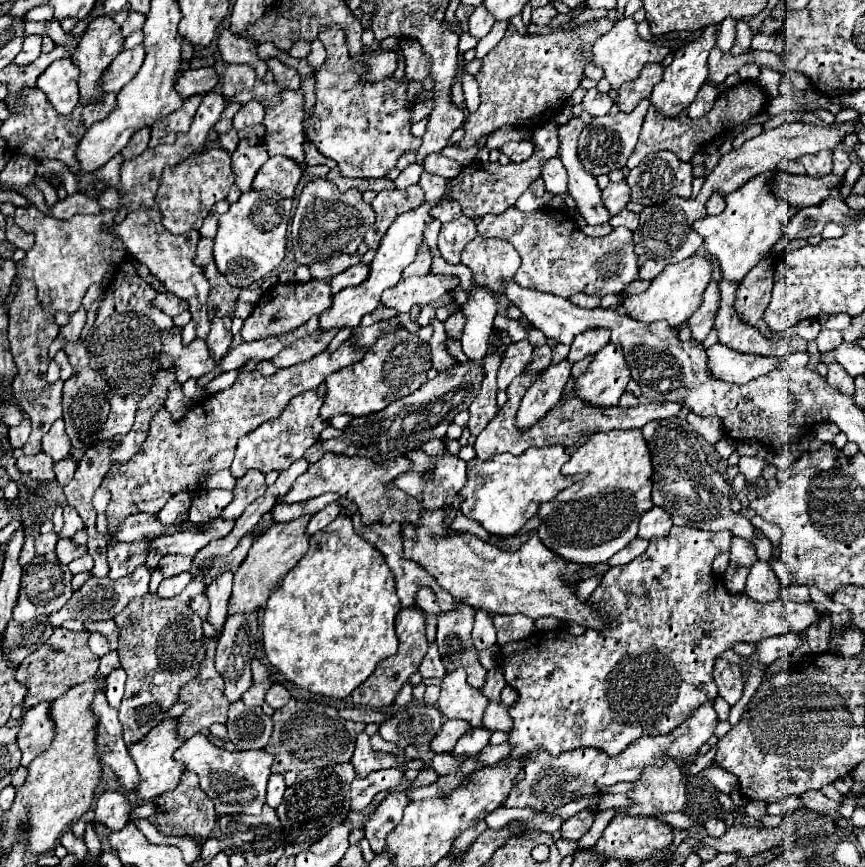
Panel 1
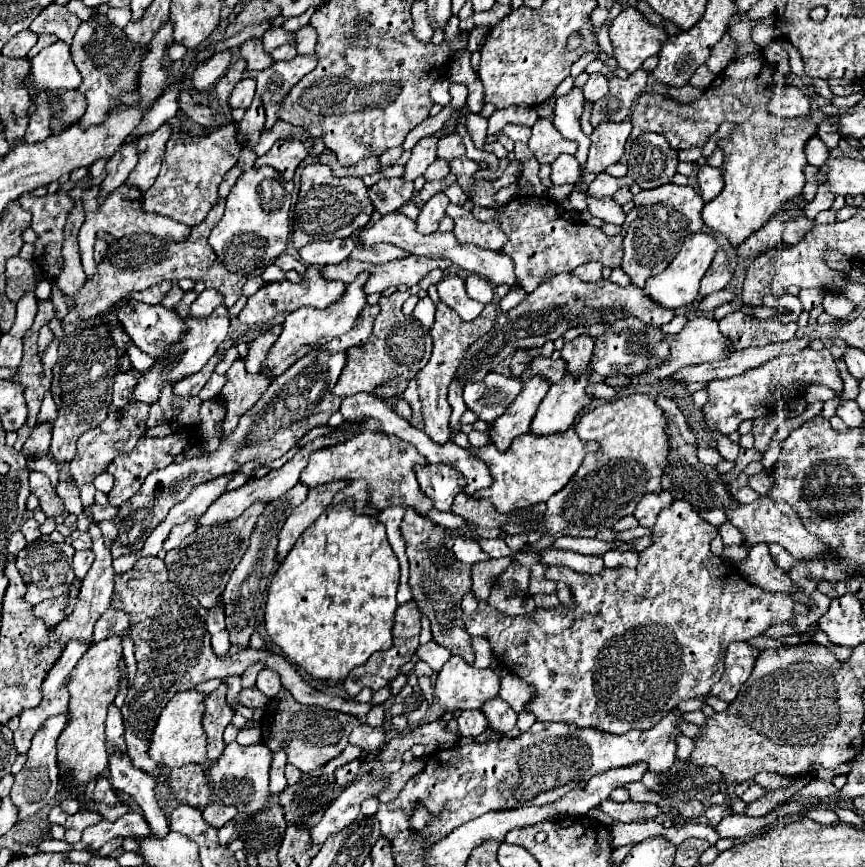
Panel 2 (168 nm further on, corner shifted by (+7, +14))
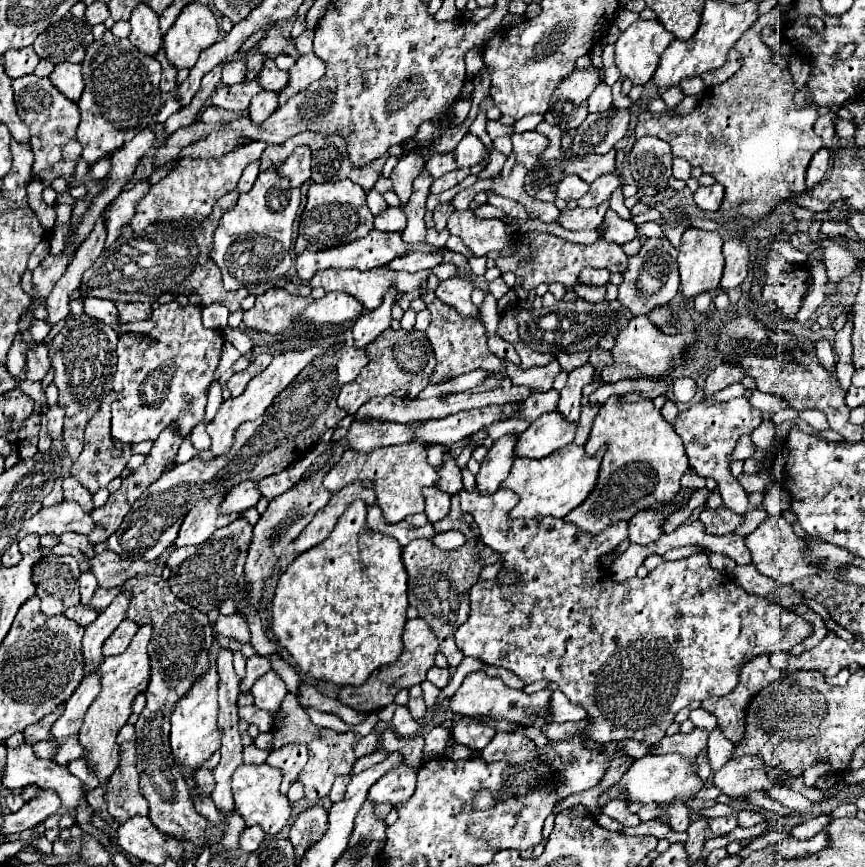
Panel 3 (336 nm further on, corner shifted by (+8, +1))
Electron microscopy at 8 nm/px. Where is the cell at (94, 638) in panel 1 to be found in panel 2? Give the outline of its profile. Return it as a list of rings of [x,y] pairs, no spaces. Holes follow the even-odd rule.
[[[109,608],[105,610],[105,614],[97,620],[95,624],[95,632],[93,632],[93,640],[101,642],[103,638],[111,636],[111,634],[119,634],[121,630],[125,630],[129,626],[129,614]]]

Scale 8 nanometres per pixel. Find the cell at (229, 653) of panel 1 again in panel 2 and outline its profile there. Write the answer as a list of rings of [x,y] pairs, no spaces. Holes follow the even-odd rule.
[[[299,482],[297,486],[293,486],[293,490],[283,494],[277,500],[277,504],[275,502],[269,504],[269,506],[273,506],[273,508],[269,508],[273,512],[267,512],[267,506],[265,506],[265,512],[259,516],[259,520],[255,524],[255,530],[251,534],[251,544],[249,544],[247,552],[243,554],[241,562],[237,564],[235,572],[231,574],[229,584],[227,584],[225,592],[223,592],[227,630],[229,630],[229,636],[231,636],[233,644],[241,644],[241,646],[249,644],[249,636],[255,630],[255,622],[257,622],[257,616],[259,616],[259,610],[261,610],[261,604],[263,604],[263,598],[265,598],[267,584],[271,582],[273,568],[277,564],[277,558],[275,558],[277,530],[281,530],[281,526],[285,524],[285,518],[307,498],[307,494],[309,494],[309,488]]]

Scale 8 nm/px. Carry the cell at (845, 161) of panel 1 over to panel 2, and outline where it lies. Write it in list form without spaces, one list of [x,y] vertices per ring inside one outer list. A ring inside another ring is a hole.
[[[821,122],[817,136],[827,144],[827,148],[835,148],[841,142],[841,134],[837,130],[833,130],[833,126],[829,122]]]

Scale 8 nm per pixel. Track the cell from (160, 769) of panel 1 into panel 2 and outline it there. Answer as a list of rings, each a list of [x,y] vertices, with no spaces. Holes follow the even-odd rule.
[[[197,690],[181,692],[181,694],[175,694],[175,698],[169,700],[165,710],[161,712],[153,738],[151,738],[151,746],[149,746],[149,756],[161,768],[173,770],[173,768],[179,768],[189,762],[205,764],[205,760],[207,760],[207,738],[205,738],[205,730],[203,730],[205,698],[207,698],[205,692],[197,692]]]

